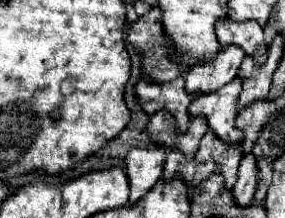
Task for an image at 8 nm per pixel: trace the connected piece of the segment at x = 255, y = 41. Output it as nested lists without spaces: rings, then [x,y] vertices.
[[[228,18],[216,22],[216,36],[220,48],[236,44],[246,52],[246,56],[256,62],[256,66],[262,66],[268,54],[268,46],[262,42],[262,34],[264,30],[256,22],[234,22]]]

